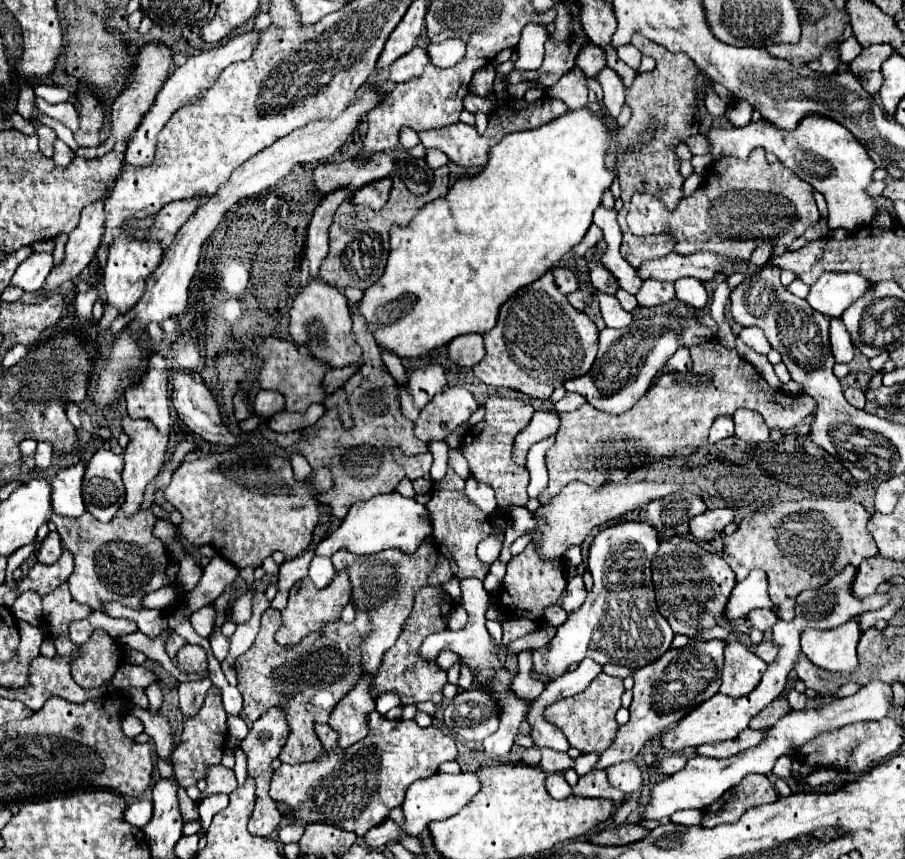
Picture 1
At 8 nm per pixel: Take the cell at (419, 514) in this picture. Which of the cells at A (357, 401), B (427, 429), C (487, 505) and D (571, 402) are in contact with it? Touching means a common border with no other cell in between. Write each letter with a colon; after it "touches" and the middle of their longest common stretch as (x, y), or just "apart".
A: touches (366, 500)
B: apart
C: apart
D: apart

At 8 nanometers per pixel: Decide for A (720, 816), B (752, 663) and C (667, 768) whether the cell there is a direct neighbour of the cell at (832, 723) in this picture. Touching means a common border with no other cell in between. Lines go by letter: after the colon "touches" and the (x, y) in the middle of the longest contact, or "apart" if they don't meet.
A: touches (734, 787)
B: apart
C: touches (678, 770)

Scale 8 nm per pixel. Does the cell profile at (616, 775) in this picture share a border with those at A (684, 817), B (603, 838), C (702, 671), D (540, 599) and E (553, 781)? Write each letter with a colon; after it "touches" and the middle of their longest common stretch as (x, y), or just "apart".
A: apart
B: apart
C: touches (618, 762)
D: apart
E: apart

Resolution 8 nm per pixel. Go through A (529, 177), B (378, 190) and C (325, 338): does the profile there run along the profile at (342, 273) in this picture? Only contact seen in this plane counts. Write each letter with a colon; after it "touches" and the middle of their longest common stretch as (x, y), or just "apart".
A: touches (402, 225)
B: touches (369, 206)
C: touches (330, 284)

